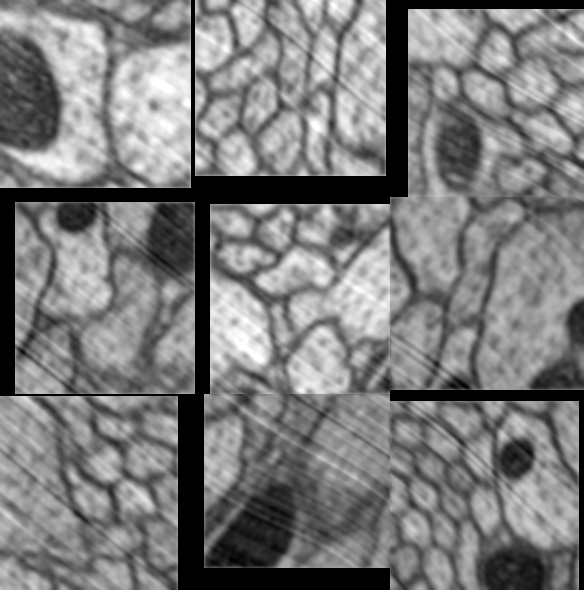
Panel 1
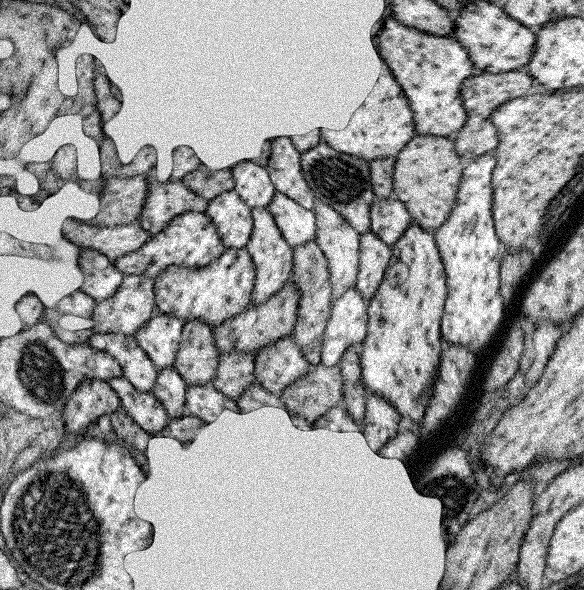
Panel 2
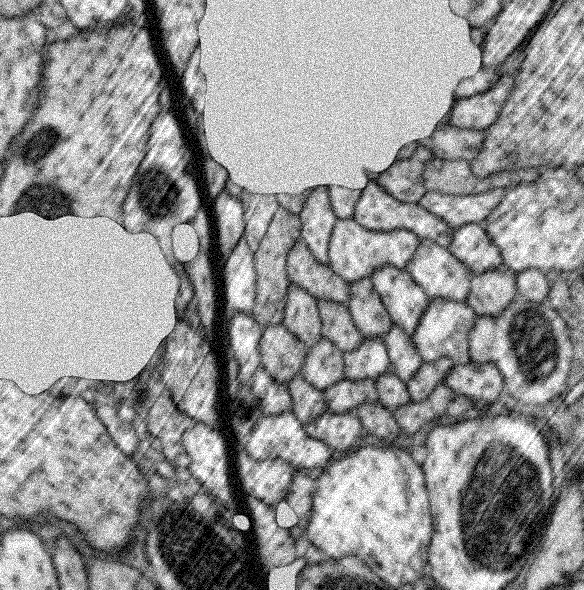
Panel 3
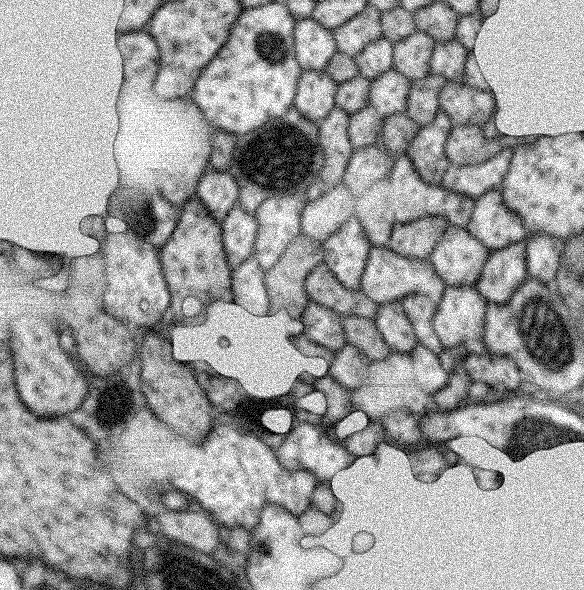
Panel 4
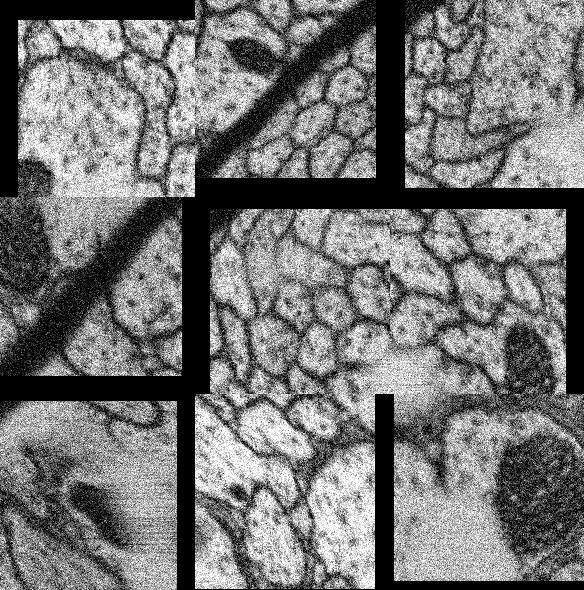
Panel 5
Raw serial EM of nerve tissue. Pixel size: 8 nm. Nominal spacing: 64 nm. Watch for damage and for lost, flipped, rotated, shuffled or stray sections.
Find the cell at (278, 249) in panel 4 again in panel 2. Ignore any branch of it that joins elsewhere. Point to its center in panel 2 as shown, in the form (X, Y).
(339, 241)

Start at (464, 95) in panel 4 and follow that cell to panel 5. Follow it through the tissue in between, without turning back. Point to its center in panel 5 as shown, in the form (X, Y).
(446, 101)

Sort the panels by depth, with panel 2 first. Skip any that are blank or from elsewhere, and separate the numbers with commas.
2, 5, 1, 3, 4

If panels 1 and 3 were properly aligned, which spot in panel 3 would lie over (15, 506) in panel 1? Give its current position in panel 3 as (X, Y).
(554, 123)

